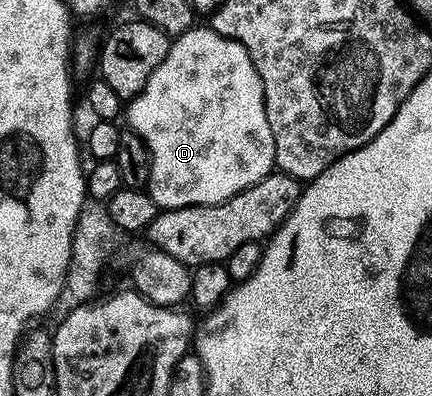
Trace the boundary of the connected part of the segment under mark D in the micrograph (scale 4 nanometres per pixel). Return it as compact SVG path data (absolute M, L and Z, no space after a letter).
M197 26L169 43L162 66L150 74L144 89L127 101L126 120L127 116L127 127L141 136L152 155L152 181L147 191L161 210L217 204L266 178L276 168L274 134L270 134L266 118L262 78L244 47L213 32L211 27Z

